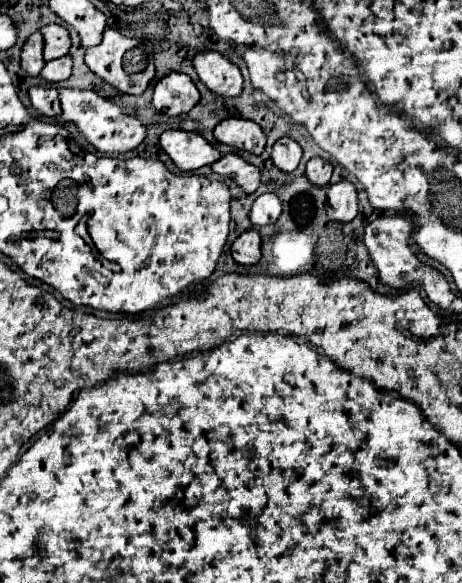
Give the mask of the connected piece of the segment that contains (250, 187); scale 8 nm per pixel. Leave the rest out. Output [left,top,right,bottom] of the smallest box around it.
[212,153,260,195]

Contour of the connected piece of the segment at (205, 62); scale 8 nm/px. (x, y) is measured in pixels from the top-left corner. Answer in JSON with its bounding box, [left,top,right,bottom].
[194,51,242,97]

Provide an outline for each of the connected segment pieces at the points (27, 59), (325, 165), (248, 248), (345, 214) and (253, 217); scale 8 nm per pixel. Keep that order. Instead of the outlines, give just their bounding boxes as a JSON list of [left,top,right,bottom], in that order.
[[20,31,44,77],[306,157,332,187],[230,231,260,265],[326,181,358,221],[250,193,282,227]]

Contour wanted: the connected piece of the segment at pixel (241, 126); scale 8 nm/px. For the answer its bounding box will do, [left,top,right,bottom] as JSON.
[214,117,266,155]

